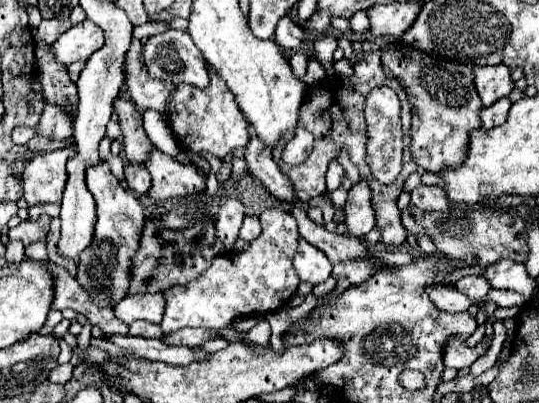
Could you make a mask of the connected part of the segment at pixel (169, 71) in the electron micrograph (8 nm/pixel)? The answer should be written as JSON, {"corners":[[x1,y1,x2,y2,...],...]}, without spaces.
{"corners":[[167,30,163,34,151,36,143,46,143,60,145,60,145,66,149,68,149,74,159,78,159,80,167,80,173,84,187,82,187,84,193,84,197,88,205,88,209,84,209,74,207,74,203,54,193,44,193,40,187,32]]}

